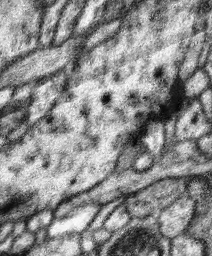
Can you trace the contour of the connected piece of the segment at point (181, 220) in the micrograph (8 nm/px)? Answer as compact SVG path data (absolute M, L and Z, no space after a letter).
M180 198L157 214L159 231L168 238L180 236L196 216L195 198Z

